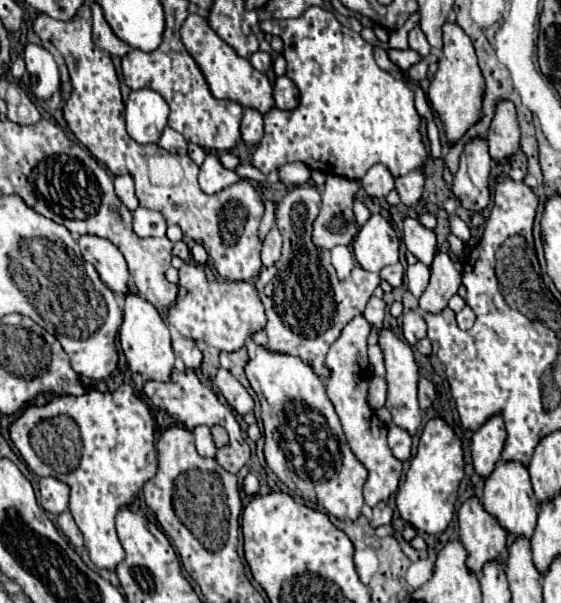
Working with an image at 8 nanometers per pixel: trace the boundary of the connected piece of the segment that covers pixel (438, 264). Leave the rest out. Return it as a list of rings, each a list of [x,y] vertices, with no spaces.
[[[436,252],[430,266],[430,284],[420,296],[420,308],[428,312],[440,312],[448,306],[448,300],[458,292],[462,284],[462,264],[452,262],[450,254]]]

